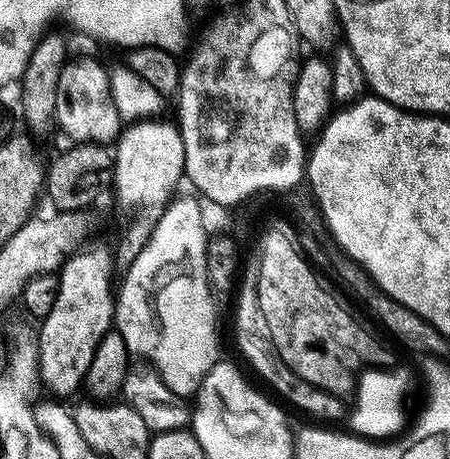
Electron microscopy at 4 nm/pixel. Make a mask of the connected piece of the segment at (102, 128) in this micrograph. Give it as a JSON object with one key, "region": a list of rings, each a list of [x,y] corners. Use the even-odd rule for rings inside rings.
{"region":[[[90,58],[83,62],[67,61],[60,72],[60,81],[56,84],[54,121],[57,129],[62,129],[74,144],[106,146],[118,141],[124,123],[112,100],[110,70]]]}

